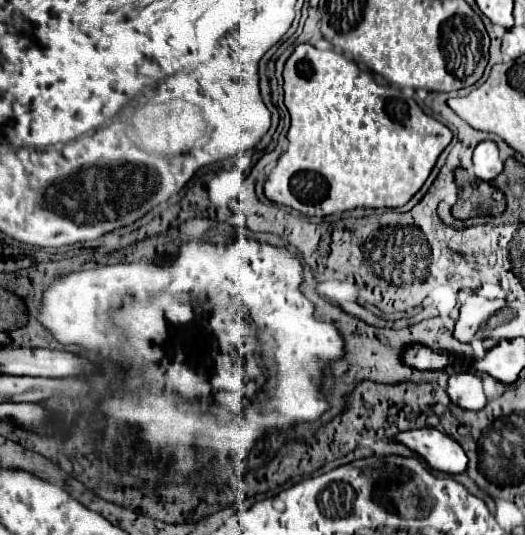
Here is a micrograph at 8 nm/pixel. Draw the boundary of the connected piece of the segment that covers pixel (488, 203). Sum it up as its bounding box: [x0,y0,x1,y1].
[452,168,504,220]

